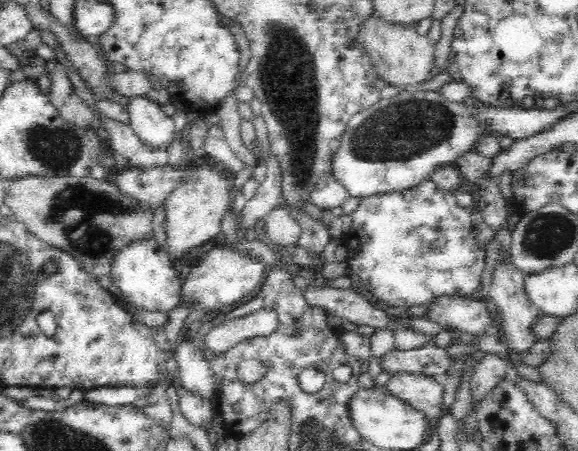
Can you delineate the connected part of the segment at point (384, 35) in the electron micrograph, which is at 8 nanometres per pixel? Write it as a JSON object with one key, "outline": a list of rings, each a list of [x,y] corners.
{"outline":[[[366,18],[358,39],[366,48],[376,76],[384,79],[396,89],[411,91],[418,83],[426,83],[435,75],[435,47],[427,36],[419,35],[415,27],[392,27],[388,23],[377,22],[376,18]]]}

